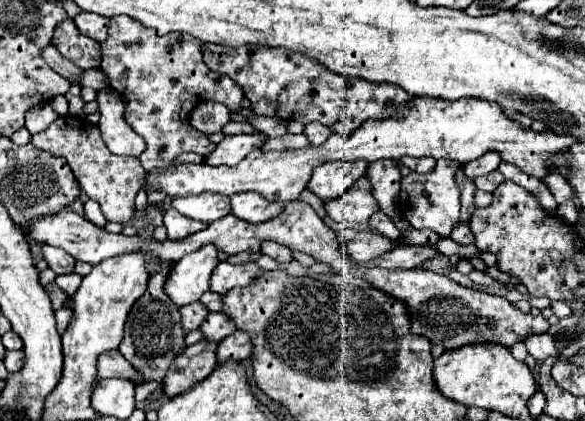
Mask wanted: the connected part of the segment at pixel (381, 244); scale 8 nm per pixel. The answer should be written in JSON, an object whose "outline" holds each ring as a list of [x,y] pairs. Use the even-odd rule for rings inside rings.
{"outline":[[[344,228],[340,230],[340,240],[346,248],[346,252],[350,254],[350,258],[354,262],[368,262],[374,260],[378,256],[382,256],[384,252],[396,248],[396,240],[390,240],[382,234],[370,232],[370,230],[352,230],[352,228]]]}

